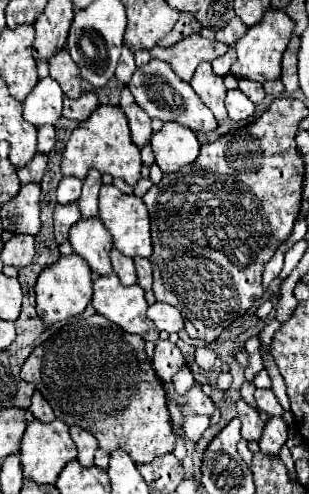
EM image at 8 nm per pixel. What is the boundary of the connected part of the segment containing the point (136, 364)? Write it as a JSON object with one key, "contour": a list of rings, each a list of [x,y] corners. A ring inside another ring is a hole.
{"contour":[[[93,315],[81,319],[75,329],[65,329],[35,347],[35,351],[21,367],[21,379],[37,387],[37,391],[53,407],[57,419],[65,421],[67,425],[79,425],[91,431],[105,453],[123,449],[135,463],[149,463],[159,455],[173,453],[177,439],[171,431],[171,417],[167,411],[167,395],[163,391],[163,383],[155,375],[143,347],[145,341],[139,335],[123,331],[103,315]],[[105,351],[121,351],[121,355],[105,357]]]}

